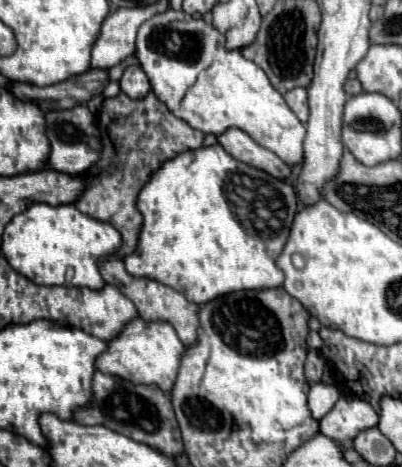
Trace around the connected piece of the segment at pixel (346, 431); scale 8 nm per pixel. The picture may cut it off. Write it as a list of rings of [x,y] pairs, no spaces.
[[[339,398],[333,410],[321,418],[321,434],[341,444],[351,444],[359,432],[375,428],[377,424],[379,414],[365,400]]]

